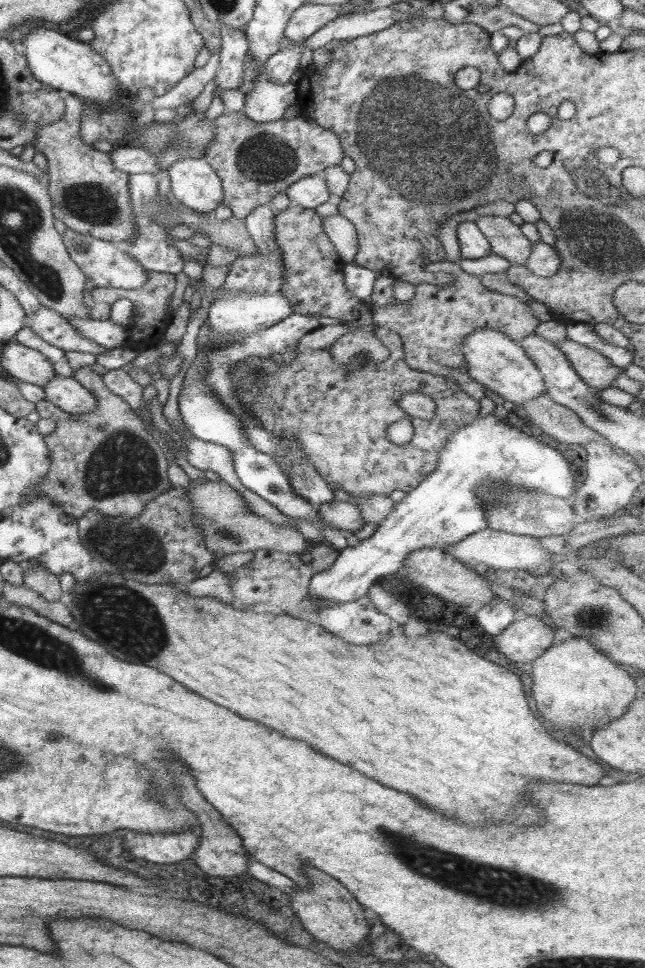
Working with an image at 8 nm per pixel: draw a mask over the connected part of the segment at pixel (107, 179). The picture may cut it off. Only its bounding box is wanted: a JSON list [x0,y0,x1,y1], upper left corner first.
[31,94,137,250]

